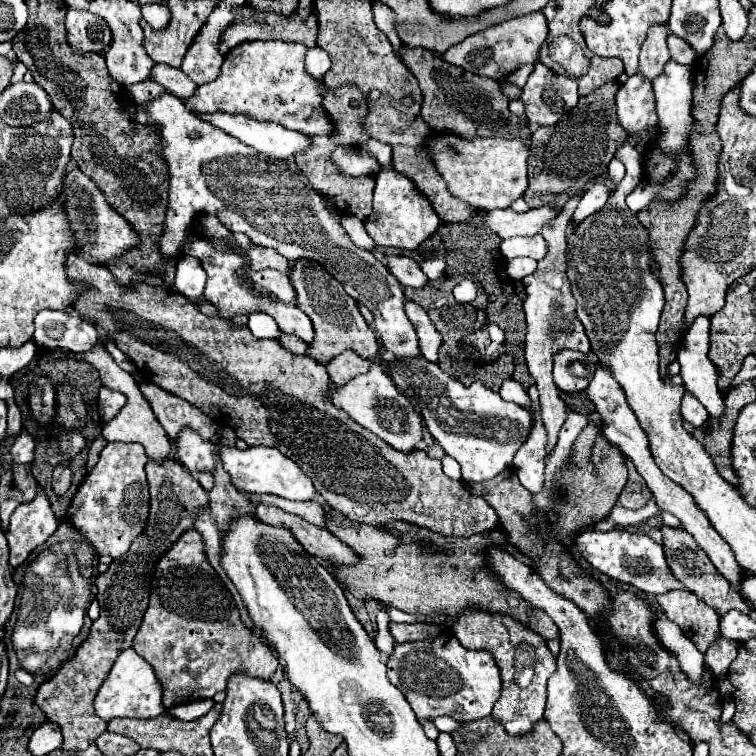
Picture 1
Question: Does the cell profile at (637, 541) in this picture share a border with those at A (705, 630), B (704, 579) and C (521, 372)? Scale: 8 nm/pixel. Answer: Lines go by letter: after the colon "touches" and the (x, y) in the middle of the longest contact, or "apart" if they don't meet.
A: touches (668, 591)
B: touches (670, 569)
C: apart

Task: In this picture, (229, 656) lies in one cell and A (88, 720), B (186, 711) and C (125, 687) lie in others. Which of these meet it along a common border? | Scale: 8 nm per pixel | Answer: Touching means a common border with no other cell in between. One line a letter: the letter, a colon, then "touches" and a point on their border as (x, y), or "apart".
A: touches (166, 553)
B: touches (187, 702)
C: touches (153, 671)

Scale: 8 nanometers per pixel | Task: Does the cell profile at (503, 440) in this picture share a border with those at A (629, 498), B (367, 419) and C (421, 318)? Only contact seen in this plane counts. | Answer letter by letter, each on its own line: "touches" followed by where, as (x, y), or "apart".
A: apart
B: touches (405, 395)
C: touches (428, 359)

